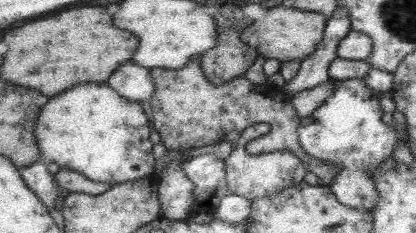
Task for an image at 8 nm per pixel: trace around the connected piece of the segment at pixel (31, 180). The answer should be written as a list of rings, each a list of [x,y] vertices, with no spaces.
[[[35,162],[29,167],[21,167],[22,176],[26,184],[37,194],[41,199],[41,204],[45,209],[57,208],[55,199],[59,195],[66,196],[69,191],[62,190],[56,186],[56,181],[53,180],[53,175],[49,174],[45,169],[45,163]]]

